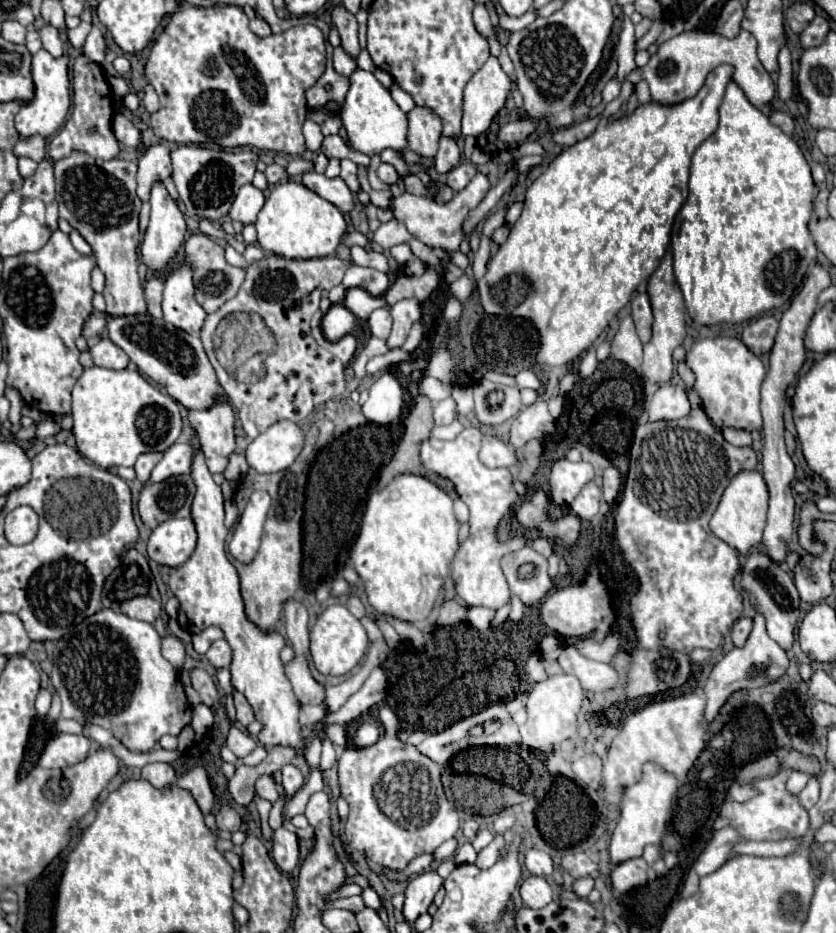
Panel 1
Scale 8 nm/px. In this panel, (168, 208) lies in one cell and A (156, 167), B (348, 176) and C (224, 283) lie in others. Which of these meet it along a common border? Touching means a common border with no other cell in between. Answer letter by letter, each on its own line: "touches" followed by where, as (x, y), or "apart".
A: touches (152, 186)
B: apart
C: touches (182, 245)

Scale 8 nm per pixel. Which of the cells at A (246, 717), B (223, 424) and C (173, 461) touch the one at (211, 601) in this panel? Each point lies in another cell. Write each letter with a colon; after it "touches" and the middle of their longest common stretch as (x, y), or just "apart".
A: touches (246, 700)
B: touches (203, 453)
C: touches (191, 456)

